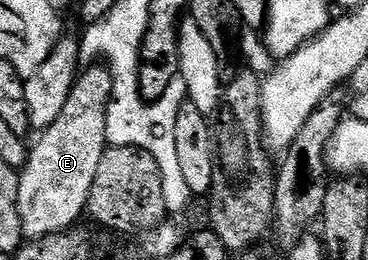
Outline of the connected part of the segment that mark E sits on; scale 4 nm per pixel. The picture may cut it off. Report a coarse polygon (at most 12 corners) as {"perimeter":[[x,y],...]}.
{"perimeter":[[109,68],[77,76],[20,171],[29,240],[75,228],[110,141]]}

